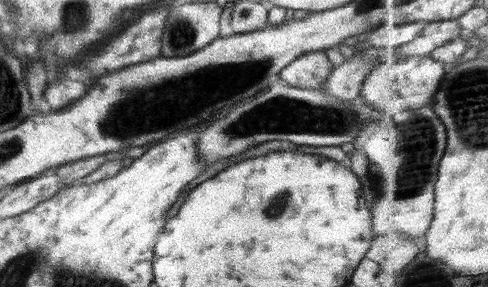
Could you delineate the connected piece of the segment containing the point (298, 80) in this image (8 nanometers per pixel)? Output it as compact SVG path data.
M323 51L307 52L279 72L288 86L303 89L321 89L333 65Z

